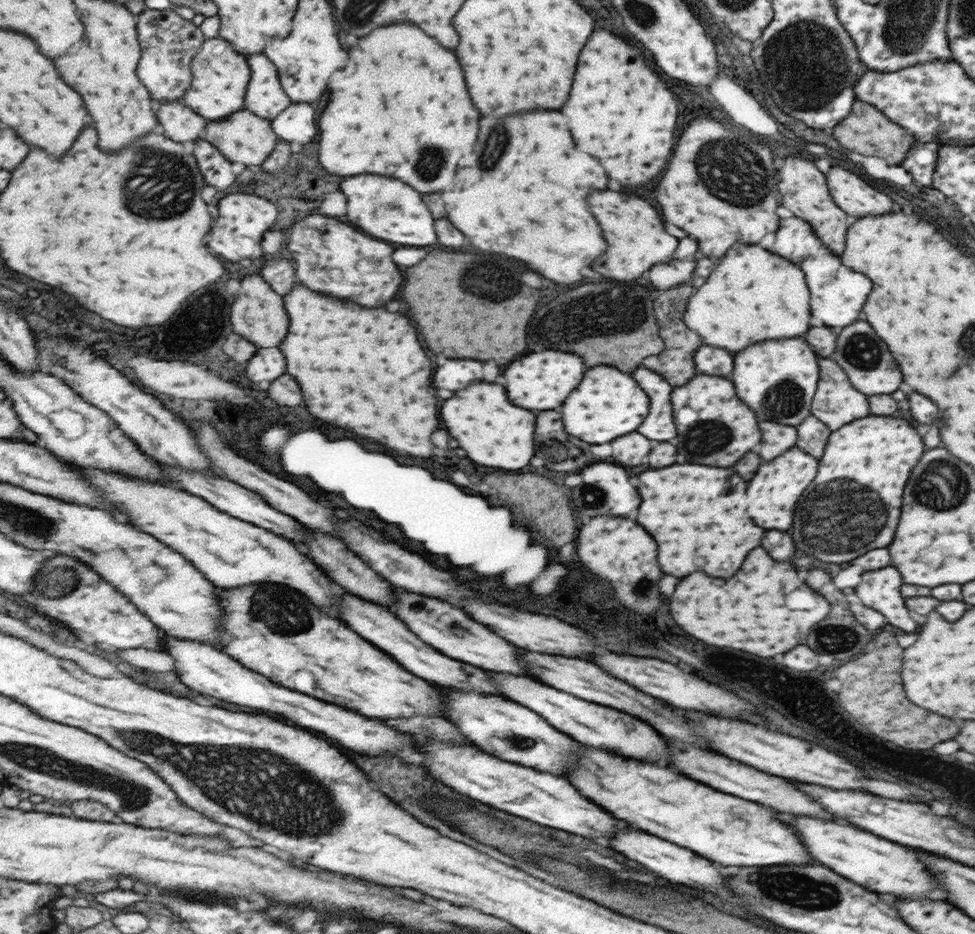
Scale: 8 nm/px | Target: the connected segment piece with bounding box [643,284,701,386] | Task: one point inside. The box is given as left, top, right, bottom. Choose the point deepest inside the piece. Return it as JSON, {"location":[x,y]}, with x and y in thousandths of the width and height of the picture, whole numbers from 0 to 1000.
{"location":[692,389]}

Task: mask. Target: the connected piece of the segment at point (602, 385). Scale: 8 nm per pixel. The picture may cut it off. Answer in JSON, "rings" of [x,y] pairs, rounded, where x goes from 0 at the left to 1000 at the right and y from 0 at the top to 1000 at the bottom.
{"rings":[[[610,392],[604,394],[600,411],[596,411],[596,415],[592,415],[592,420],[579,428],[579,437],[575,437],[575,450],[582,465],[604,475],[618,475],[649,463],[664,443],[664,437],[664,424],[657,420],[657,415],[653,415],[645,400],[639,400],[627,392]]]}

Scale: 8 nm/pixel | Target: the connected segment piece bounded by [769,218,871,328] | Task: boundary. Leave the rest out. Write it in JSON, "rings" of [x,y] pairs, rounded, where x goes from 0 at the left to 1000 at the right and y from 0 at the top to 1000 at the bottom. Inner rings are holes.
{"rings":[[[807,233],[805,240],[801,240],[801,244],[795,248],[795,257],[789,270],[817,283],[822,291],[830,296],[830,308],[834,308],[834,340],[838,343],[838,347],[850,351],[867,351],[875,347],[875,343],[883,343],[883,323],[887,325],[887,319],[893,313],[891,298],[881,291],[873,291],[871,287],[861,283],[861,276],[854,274],[842,261],[842,257],[834,253],[828,238],[819,233]]]}

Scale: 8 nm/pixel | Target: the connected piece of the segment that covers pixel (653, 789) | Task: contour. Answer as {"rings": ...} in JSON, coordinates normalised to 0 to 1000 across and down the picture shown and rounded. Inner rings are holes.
{"rings":[[[604,801],[604,814],[596,814],[596,822],[586,827],[582,835],[588,835],[600,852],[608,852],[616,865],[625,865],[635,878],[651,882],[664,893],[698,904],[739,927],[840,927],[828,914],[813,887],[803,882],[797,872],[787,869],[774,859],[705,835],[684,822]]]}

